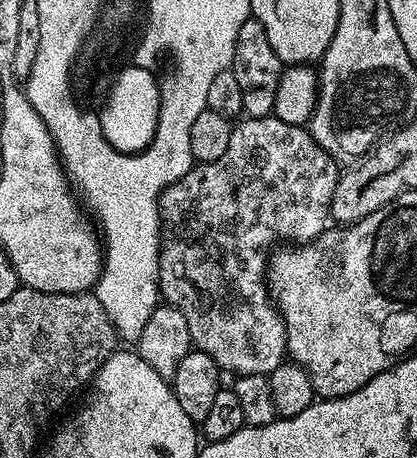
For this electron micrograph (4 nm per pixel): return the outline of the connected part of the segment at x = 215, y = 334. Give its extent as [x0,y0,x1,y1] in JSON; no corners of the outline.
[158,114,339,377]

